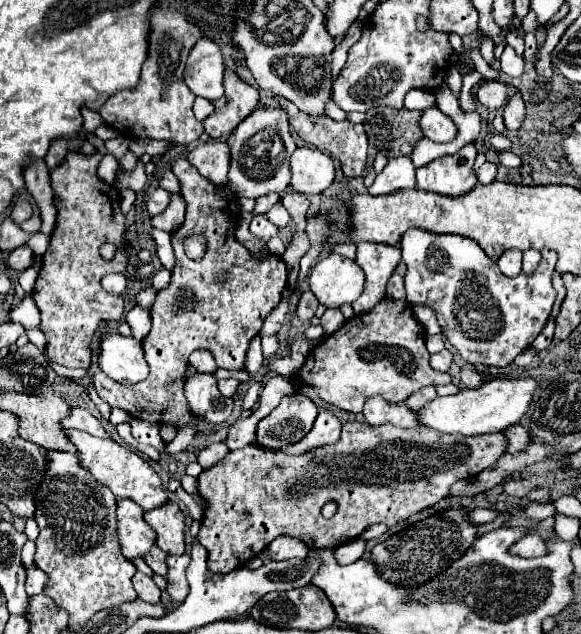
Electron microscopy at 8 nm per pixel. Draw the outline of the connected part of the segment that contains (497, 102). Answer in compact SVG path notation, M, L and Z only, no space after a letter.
M487 80L477 90L477 102L487 106L489 110L501 108L509 98L509 84L499 80Z

